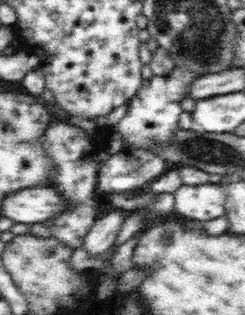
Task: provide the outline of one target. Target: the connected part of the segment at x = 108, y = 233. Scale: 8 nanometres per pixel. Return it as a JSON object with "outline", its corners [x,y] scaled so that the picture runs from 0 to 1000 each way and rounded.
{"outline":[[[449,660],[441,676],[392,695],[339,768],[355,800],[392,816],[441,794],[465,775],[518,683],[506,663]]]}

